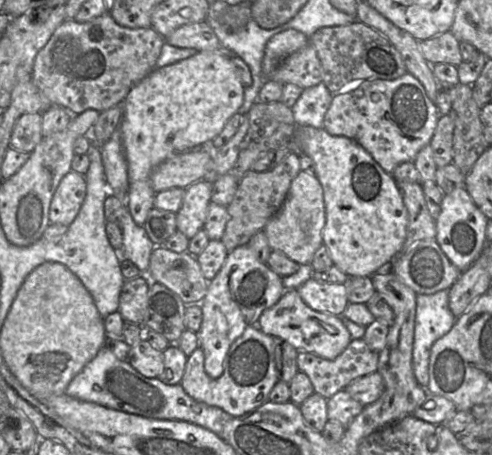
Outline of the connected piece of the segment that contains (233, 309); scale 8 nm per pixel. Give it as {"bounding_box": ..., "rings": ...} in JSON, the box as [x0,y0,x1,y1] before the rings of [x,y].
{"bounding_box":[197,245,284,378],"rings":[[[248,245],[228,253],[217,275],[208,282],[207,293],[200,303],[202,323],[197,336],[204,353],[204,368],[211,378],[223,374],[224,358],[231,344],[247,327],[256,326],[260,315],[278,302],[284,291],[282,277],[259,261]]]}

